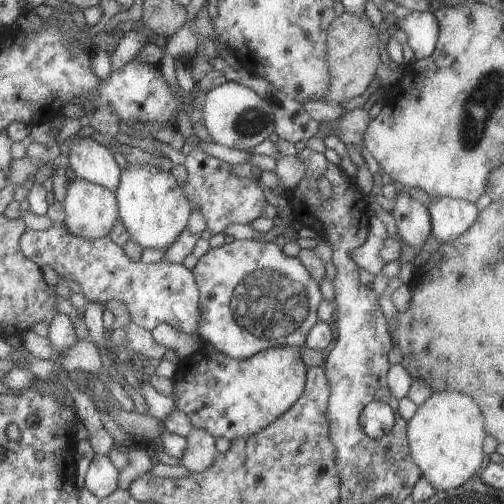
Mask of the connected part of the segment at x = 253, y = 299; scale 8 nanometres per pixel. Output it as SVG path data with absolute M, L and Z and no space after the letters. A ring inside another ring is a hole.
M236 239L209 249L198 259L195 268L200 298L197 336L206 344L236 360L244 360L257 352L272 347L305 347L309 330L319 321L317 310L323 299L319 282L308 272L297 257L287 256L271 241L261 243L254 239Z

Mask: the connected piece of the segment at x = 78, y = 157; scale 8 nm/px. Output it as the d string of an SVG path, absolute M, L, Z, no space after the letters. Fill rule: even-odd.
M72 136L68 154L71 177L89 180L115 192L121 168L112 154L108 147L93 136Z

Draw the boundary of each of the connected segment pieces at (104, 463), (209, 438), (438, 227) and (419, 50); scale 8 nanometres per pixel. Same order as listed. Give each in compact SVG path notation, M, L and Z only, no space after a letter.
M94 454L89 464L84 486L99 499L112 494L119 486L118 468L108 455Z
M194 427L188 434L187 447L181 458L181 464L192 473L206 470L219 453L216 449L216 439L204 429Z
M438 197L427 204L431 221L431 234L442 243L463 235L478 216L473 202L452 197Z
M397 5L395 9L397 24L408 35L407 43L417 59L430 56L437 45L440 32L439 20L430 11L411 11Z

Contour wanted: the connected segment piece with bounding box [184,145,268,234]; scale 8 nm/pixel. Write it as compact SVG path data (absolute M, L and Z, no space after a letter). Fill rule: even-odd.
M195 145L185 156L184 166L189 174L184 190L193 208L202 208L206 228L209 228L212 234L222 233L229 224L250 224L260 217L268 203L263 188L260 188L254 179L230 174L230 163L209 155Z

